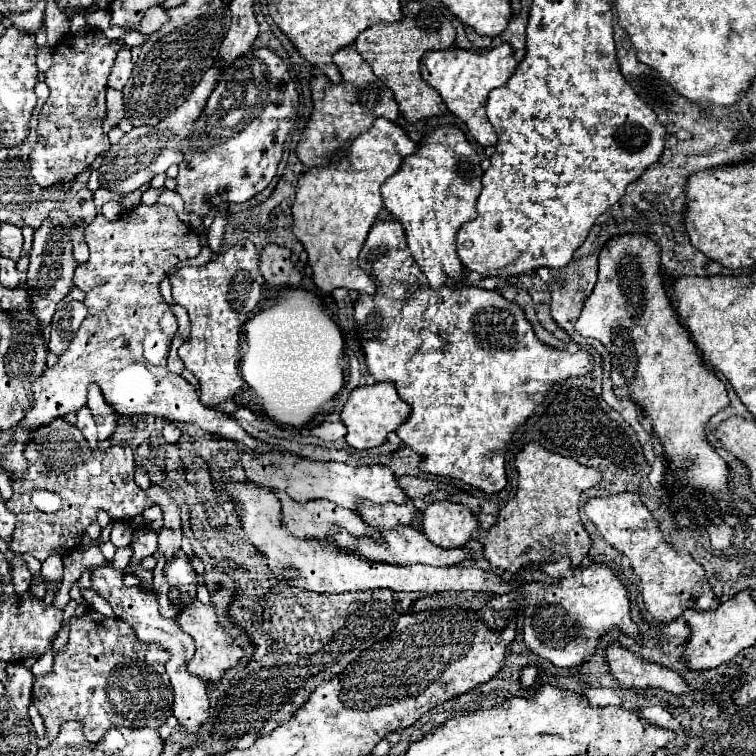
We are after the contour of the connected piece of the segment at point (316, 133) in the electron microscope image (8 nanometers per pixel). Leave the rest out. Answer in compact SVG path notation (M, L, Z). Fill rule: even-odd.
M346 46L334 54L334 62L338 64L342 72L342 82L332 84L328 78L312 78L312 102L314 112L310 116L310 122L302 134L302 140L296 146L296 154L300 162L308 168L314 166L328 166L336 160L340 150L352 142L358 134L366 132L372 122L380 116L388 120L398 120L400 110L392 96L392 92L374 76L370 64L354 50L354 46Z

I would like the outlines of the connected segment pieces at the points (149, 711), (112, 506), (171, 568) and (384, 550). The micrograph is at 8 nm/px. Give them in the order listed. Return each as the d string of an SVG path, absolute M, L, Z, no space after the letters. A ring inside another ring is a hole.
M88 608L84 616L74 616L70 620L70 640L64 652L54 654L54 670L34 682L32 702L36 704L44 728L46 738L54 740L60 726L66 720L80 720L84 724L84 736L88 742L98 742L106 730L126 726L126 728L160 728L168 716L172 716L172 702L174 692L164 672L164 664L170 654L160 648L158 644L144 644L138 642L132 628L122 622L120 618L108 618Z
M54 418L50 426L34 430L34 438L30 438L30 446L26 446L26 460L28 470L22 478L12 480L14 494L6 502L8 510L16 516L16 528L8 542L14 554L28 552L44 562L50 554L66 554L74 550L76 540L92 522L96 522L96 514L100 510L108 512L110 518L130 520L154 506L146 492L134 482L136 464L128 442L118 442L106 452L92 450L86 444L86 438L82 438L82 432L64 418ZM34 488L50 488L52 492L58 492L62 498L62 508L52 514L34 508L30 502Z
M178 550L171 562L166 562L164 566L164 578L168 580L170 588L176 588L176 580L186 586L189 596L196 597L197 594L197 574L191 564L189 557L182 551Z
M396 526L394 530L378 530L380 538L350 538L346 530L334 530L334 538L338 538L340 546L346 546L346 550L370 560L370 562L388 562L388 564L398 564L398 566L408 566L408 564L430 564L430 566L454 566L470 554L464 548L454 548L454 550L444 550L432 544L424 532L414 530L412 526Z

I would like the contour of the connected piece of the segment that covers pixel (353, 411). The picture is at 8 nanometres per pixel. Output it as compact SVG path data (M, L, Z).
M376 382L372 386L358 386L350 392L346 404L342 406L340 420L348 428L346 444L358 450L368 450L380 446L388 432L396 430L410 414L410 406L396 394L396 388L390 382Z

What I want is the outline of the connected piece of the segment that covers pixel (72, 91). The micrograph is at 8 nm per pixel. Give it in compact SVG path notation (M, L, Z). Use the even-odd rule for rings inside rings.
M90 30L84 36L68 36L66 42L60 42L54 48L54 64L46 72L46 84L50 88L50 96L40 112L38 144L30 152L30 172L36 180L36 184L40 184L42 188L72 180L82 168L92 164L100 152L106 152L110 148L108 136L102 132L102 122L106 118L106 100L104 100L106 78L110 74L116 54L118 54L118 44L110 42L98 30Z

